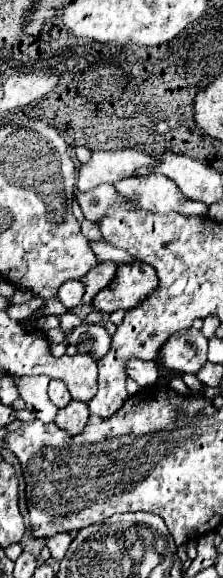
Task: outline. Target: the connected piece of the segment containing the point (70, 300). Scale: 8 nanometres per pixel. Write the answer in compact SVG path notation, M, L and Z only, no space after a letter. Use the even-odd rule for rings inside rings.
M69 280L65 282L59 292L57 292L57 300L61 300L61 304L65 308L75 308L79 302L81 302L81 296L83 296L85 288L81 288L81 282L79 280Z

